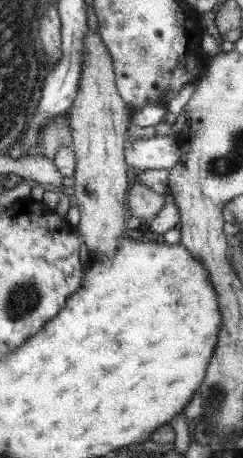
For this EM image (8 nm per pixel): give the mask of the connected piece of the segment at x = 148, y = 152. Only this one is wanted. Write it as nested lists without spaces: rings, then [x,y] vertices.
[[[155,134],[148,139],[126,141],[126,159],[130,167],[138,170],[167,169],[170,171],[181,158],[176,136]]]

